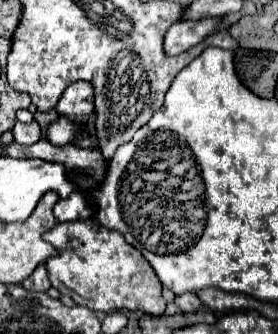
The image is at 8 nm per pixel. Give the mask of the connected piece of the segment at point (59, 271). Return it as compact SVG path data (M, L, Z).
M88 218L88 220L76 220L76 222L58 222L52 230L44 232L44 240L50 242L50 244L58 250L58 256L46 260L46 270L48 270L48 276L50 276L50 284L52 284L60 294L70 296L78 306L86 306L86 308L90 308L90 310L94 310L94 312L114 312L114 310L122 310L122 308L132 310L132 312L134 312L134 310L140 310L140 312L146 312L146 314L152 314L152 316L160 316L160 314L164 312L166 300L162 298L162 284L160 284L160 280L156 280L154 268L148 264L148 260L142 258L142 252L140 252L140 250L136 250L134 246L128 246L128 244L126 244L126 240L124 240L124 236L122 236L120 232L108 230L108 228L104 228L102 224L96 224L96 218Z

